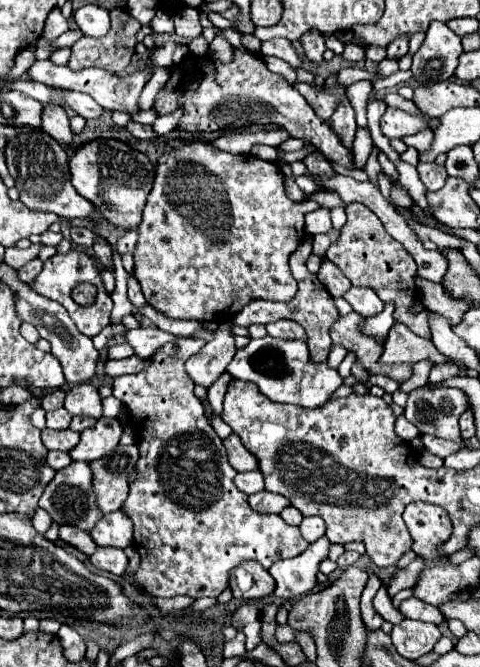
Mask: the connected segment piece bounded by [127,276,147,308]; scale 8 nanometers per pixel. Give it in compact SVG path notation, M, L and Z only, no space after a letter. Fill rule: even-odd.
M131 276L129 278L129 302L135 306L135 308L145 308L147 306L147 302L145 302L145 298L143 298L143 294L141 294L141 286L139 286L139 282L135 280L135 276Z

